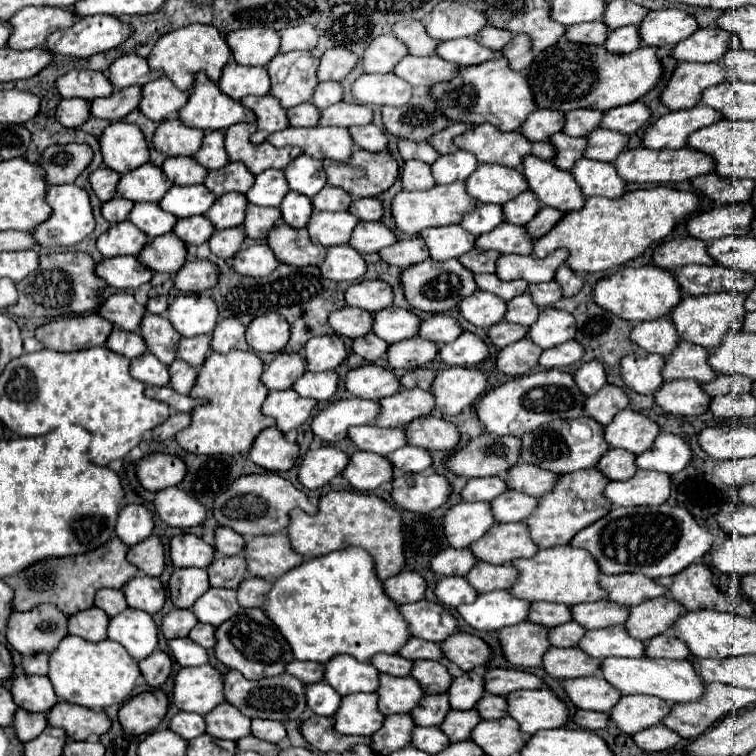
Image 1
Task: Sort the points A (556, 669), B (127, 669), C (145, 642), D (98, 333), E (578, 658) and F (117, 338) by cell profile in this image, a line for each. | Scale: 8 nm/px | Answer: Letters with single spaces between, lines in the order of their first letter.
A E
B
C
D
F

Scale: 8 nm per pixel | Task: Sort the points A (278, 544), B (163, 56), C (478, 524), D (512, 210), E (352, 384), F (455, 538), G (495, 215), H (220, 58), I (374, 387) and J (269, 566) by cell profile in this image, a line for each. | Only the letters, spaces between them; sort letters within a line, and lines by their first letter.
A J
B H
C F
D
E I
G

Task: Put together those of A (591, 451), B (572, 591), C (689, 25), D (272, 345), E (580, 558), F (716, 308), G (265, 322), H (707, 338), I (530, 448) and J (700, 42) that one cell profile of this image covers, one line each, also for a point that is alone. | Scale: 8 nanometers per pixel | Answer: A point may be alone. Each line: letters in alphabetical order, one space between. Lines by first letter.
A I
B E
C
D G
F H
J

